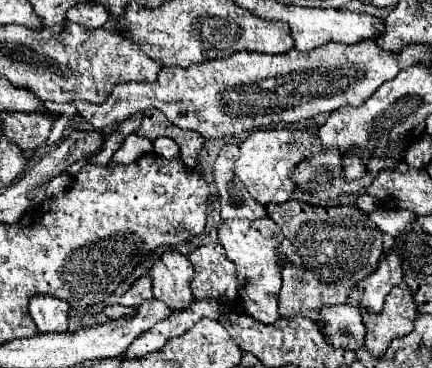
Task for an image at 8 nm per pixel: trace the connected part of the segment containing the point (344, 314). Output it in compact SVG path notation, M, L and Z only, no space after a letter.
M335 305L321 309L321 333L331 339L333 347L357 351L363 347L365 327L361 313L353 305Z

